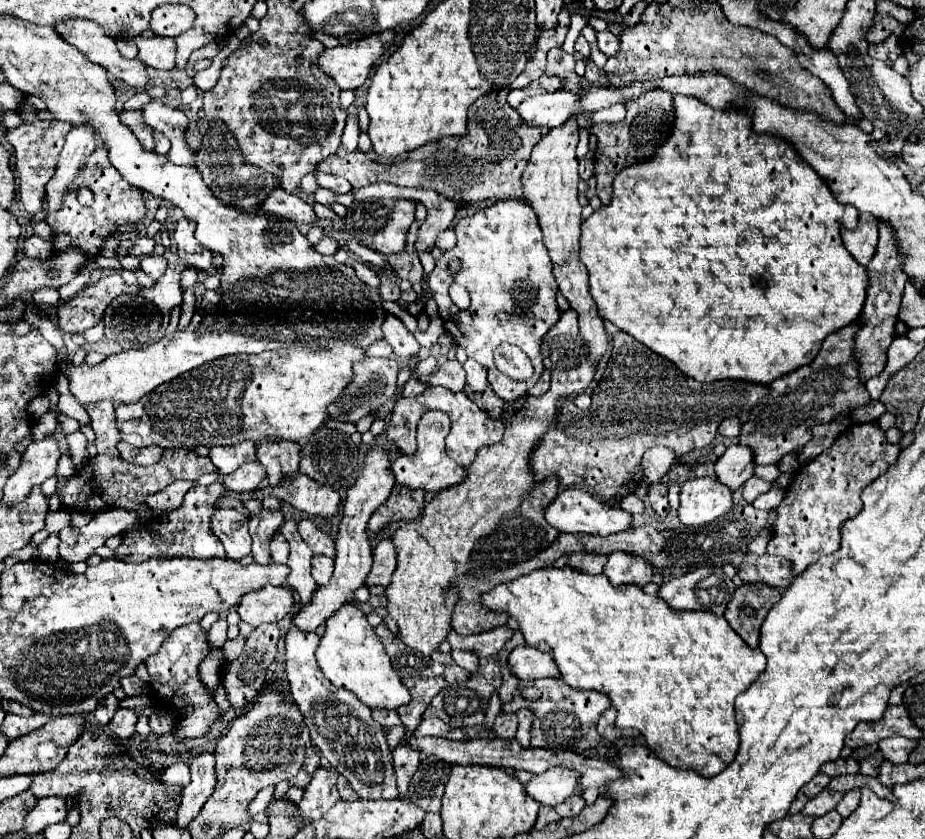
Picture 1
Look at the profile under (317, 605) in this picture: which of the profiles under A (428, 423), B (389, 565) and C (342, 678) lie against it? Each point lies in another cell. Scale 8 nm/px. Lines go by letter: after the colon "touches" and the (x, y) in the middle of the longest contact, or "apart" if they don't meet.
A: touches (391, 470)
B: touches (371, 566)
C: touches (336, 611)

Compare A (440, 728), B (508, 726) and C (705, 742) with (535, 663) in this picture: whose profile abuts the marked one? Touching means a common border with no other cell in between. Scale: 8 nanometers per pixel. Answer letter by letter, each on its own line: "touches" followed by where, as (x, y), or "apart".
A: apart
B: apart
C: touches (556, 664)

